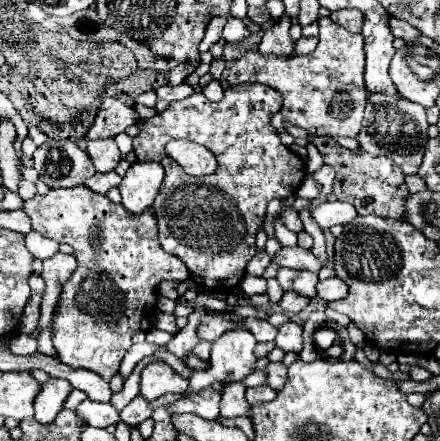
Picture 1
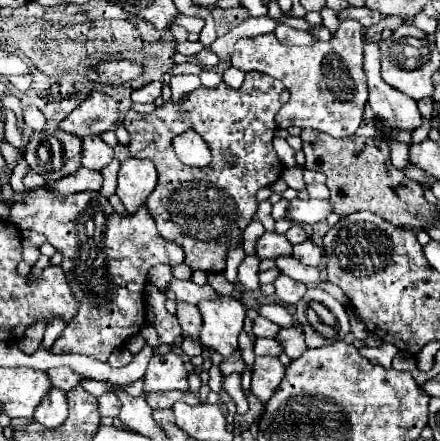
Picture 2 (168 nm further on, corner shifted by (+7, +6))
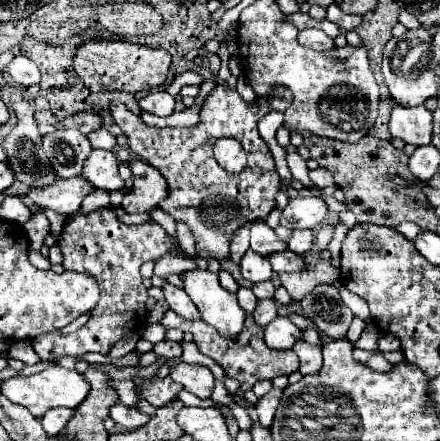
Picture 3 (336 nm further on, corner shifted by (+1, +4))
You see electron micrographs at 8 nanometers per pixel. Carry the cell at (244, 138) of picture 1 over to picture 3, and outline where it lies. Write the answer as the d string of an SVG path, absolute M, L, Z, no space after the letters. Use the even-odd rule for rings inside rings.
M215 86L215 90L211 92L211 96L207 98L207 102L201 108L199 124L191 126L191 128L151 128L139 116L129 112L127 106L121 102L111 102L109 112L111 112L115 124L127 136L127 146L131 148L131 152L135 152L139 158L143 158L151 166L155 166L165 176L165 180L169 184L169 196L167 196L167 200L163 200L161 210L167 212L169 216L173 216L175 220L185 222L191 228L195 242L197 242L199 256L203 256L205 260L209 260L209 258L227 260L229 258L229 242L231 242L235 230L247 222L255 222L259 218L265 220L277 204L275 194L279 192L281 178L275 170L275 162L273 162L269 146L257 132L257 122L271 110L285 112L289 102L291 102L291 92L287 92L287 88L275 88L275 96L271 100L257 100L255 104L247 104L237 94L237 90L227 88L227 86ZM219 138L237 138L241 142L241 146L247 154L247 168L243 172L229 174L217 164L217 160L213 158L213 144Z

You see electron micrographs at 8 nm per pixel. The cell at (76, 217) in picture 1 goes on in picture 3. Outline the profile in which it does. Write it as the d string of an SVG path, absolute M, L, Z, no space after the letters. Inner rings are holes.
M101 208L91 214L75 214L63 228L59 242L65 256L65 270L79 270L95 276L101 288L99 304L91 310L91 318L73 334L41 334L33 340L35 352L41 360L57 360L61 356L83 356L87 352L109 354L113 344L123 336L133 332L147 316L147 288L139 276L143 262L157 260L167 254L175 238L171 238L157 222L147 222L141 226L125 226L119 222L111 208Z

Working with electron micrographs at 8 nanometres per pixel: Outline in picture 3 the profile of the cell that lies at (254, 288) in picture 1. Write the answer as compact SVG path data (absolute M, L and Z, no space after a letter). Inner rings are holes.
M251 248L243 254L243 258L239 262L239 268L241 268L243 278L247 278L253 284L263 282L263 280L271 280L271 276L273 276L269 260L265 256L261 258L257 252L251 252Z

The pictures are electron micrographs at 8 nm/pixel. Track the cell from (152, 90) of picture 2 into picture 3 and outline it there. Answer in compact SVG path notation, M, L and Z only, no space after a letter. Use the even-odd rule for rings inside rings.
M151 90L145 98L139 100L139 108L155 116L169 116L173 112L173 106L175 98L169 96L165 90Z

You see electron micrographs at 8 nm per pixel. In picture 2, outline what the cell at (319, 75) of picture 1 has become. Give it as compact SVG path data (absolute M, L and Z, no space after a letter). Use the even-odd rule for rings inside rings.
M341 20L339 30L333 32L333 38L327 42L315 42L309 46L285 46L281 44L273 34L263 34L255 38L243 38L235 44L231 66L239 68L243 72L257 70L267 76L273 76L285 84L291 98L281 106L277 112L275 124L277 128L313 128L319 132L325 132L335 138L353 136L353 132L363 122L363 106L367 102L367 90L365 90L365 74L361 72L363 62L363 36L361 36L361 24L357 20Z

